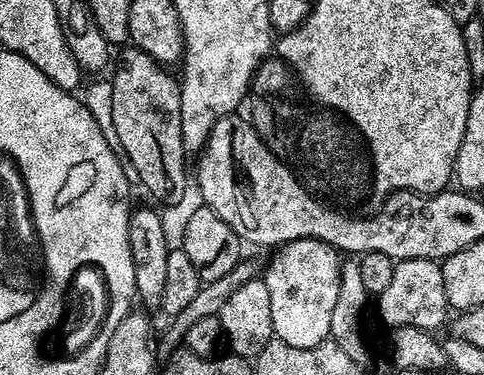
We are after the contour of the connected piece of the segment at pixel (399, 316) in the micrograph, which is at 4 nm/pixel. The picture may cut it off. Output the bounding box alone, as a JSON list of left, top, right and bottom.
[375,259,451,333]

